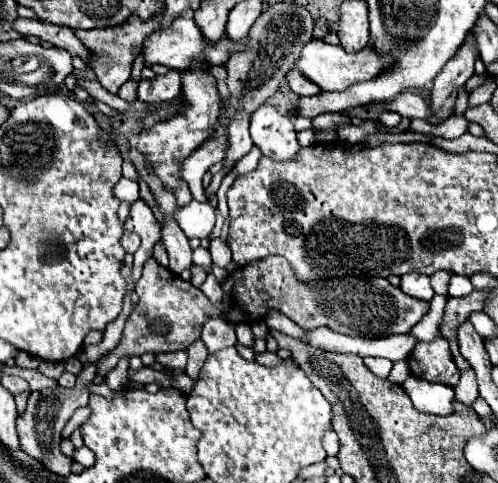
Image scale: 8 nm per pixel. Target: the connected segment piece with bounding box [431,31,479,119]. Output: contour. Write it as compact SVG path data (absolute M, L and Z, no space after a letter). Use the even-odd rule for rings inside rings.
M471 31L471 37L473 41L465 41L459 47L459 53L455 53L451 61L447 61L443 73L439 73L439 77L435 79L435 85L431 91L431 107L441 119L449 117L457 97L457 89L475 73L473 65L479 55L475 31Z

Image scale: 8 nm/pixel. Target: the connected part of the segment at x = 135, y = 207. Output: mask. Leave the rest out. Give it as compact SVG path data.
M135 201L131 205L129 217L125 221L125 229L127 231L135 231L137 235L141 235L141 247L135 251L135 259L133 259L133 269L131 269L131 281L137 283L141 277L141 269L143 263L151 257L153 253L153 245L159 241L161 237L161 229L159 223L151 211L151 207L145 201Z

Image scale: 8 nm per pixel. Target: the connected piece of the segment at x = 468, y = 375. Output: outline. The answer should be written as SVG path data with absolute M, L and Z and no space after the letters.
M473 369L469 371L461 371L461 381L455 385L455 399L467 407L471 407L477 397L479 397L479 391L477 391L477 379L475 379L475 373Z

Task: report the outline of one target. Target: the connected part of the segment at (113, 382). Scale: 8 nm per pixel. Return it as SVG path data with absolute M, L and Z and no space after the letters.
M122 358L117 366L111 370L105 377L106 384L114 391L124 389L129 385L127 371L129 369L129 361L127 358Z

